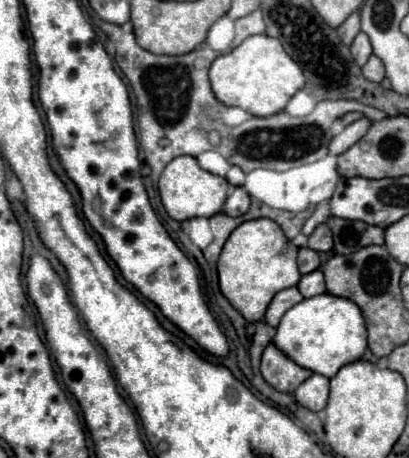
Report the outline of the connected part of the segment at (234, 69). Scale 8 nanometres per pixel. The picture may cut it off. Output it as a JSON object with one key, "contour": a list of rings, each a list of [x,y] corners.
{"contour":[[[260,34],[248,36],[232,52],[218,56],[210,66],[210,82],[214,96],[224,106],[238,106],[254,116],[272,116],[282,112],[288,100],[304,86],[304,74],[284,52],[280,40]]]}

